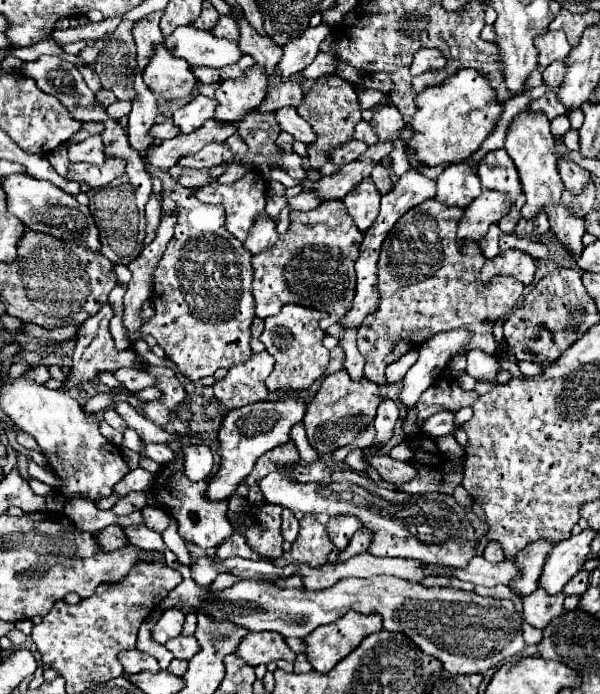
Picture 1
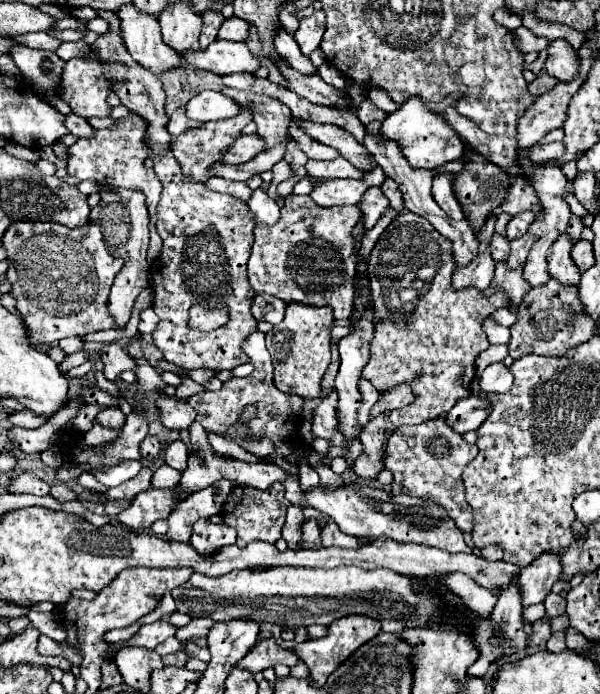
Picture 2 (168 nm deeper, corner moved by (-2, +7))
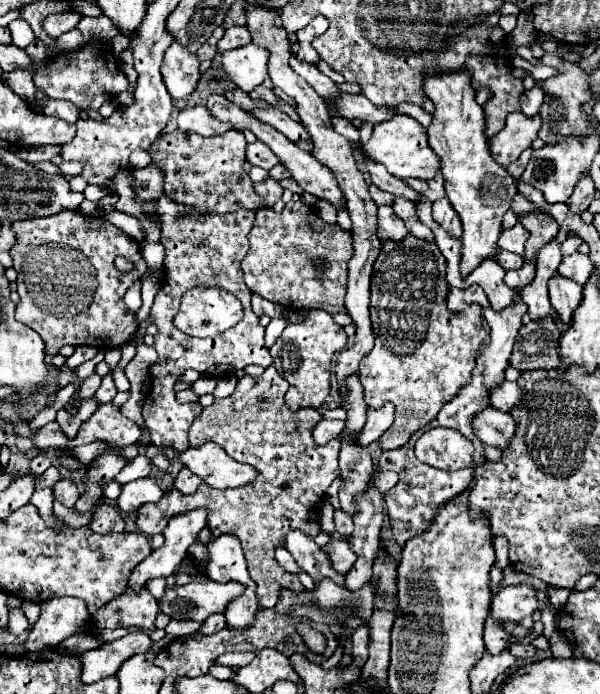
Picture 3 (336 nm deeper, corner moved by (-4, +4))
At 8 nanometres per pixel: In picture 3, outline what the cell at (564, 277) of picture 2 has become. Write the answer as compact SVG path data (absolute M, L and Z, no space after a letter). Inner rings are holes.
M556 273L556 275L550 279L548 289L550 289L552 307L556 309L560 321L568 325L574 309L578 307L580 299L582 299L582 285L578 285L576 281L572 281L572 279L562 277L560 273Z

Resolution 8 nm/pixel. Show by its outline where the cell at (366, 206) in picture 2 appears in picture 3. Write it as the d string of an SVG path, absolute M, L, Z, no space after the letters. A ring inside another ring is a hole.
M380 205L378 207L378 237L382 241L386 241L386 239L402 241L402 237L406 237L406 233L408 233L408 229L404 227L404 221L400 217L396 217L392 207Z

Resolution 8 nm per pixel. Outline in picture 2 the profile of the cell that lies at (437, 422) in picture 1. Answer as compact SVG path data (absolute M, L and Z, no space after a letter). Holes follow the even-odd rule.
M468 396L456 402L456 406L448 412L448 426L458 434L466 434L470 430L478 430L480 424L488 418L488 398L484 396Z

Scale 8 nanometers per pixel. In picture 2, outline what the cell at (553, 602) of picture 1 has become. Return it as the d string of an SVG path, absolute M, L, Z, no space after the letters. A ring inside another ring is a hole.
M544 618L544 620L538 620L532 624L532 634L528 638L528 646L540 646L540 644L546 644L546 640L550 638L550 622Z

